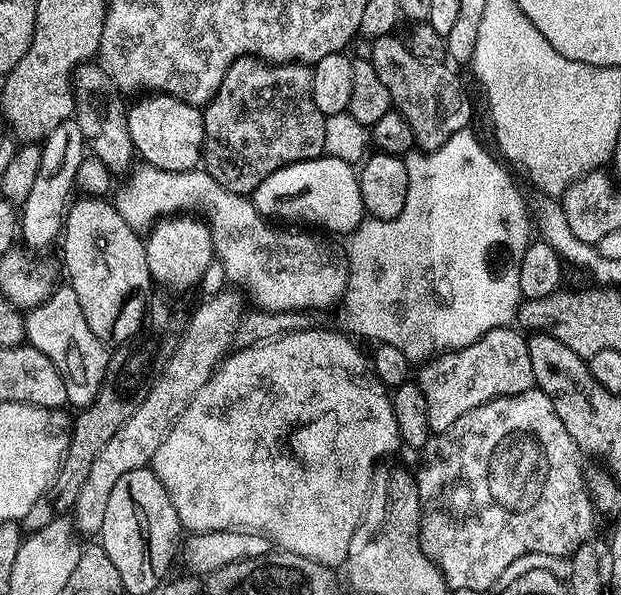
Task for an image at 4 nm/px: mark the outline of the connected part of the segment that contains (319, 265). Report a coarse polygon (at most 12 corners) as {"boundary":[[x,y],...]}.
{"boundary":[[133,166],[126,225],[199,213],[225,277],[259,310],[343,300],[348,261],[260,214],[207,170]]}

